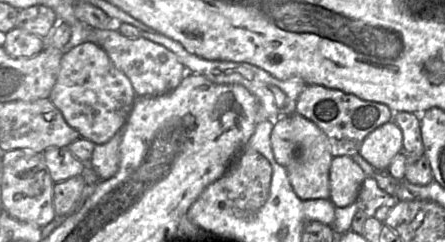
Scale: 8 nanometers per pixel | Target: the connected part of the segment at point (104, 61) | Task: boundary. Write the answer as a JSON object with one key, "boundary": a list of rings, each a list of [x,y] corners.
{"boundary":[[[83,42],[64,51],[49,99],[81,138],[98,145],[123,129],[136,97],[130,80],[114,66],[106,52],[94,42]]]}

